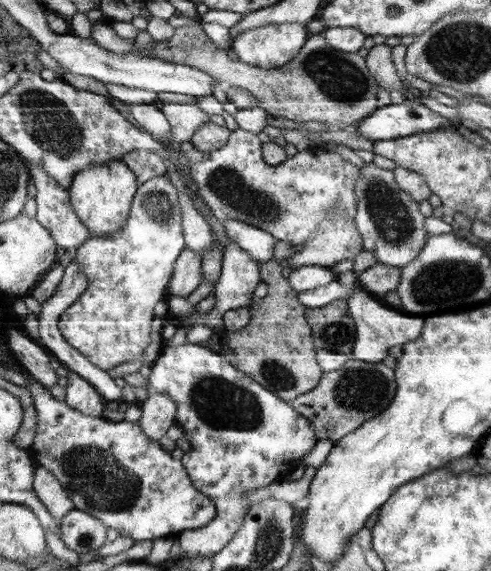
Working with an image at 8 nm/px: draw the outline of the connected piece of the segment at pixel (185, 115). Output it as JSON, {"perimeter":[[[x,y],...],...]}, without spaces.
{"perimeter":[[[158,103],[171,125],[170,142],[181,144],[189,141],[204,122],[209,122],[210,114],[204,112],[197,104]]]}

